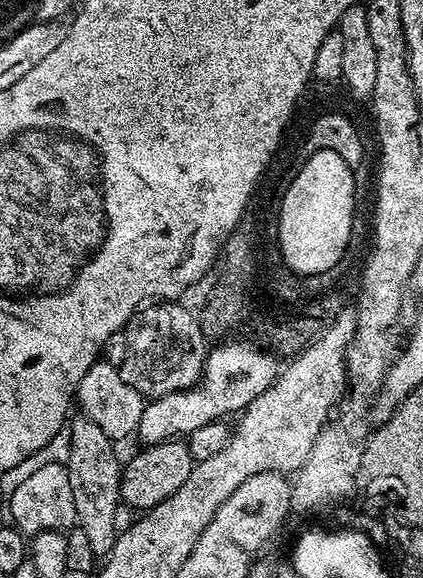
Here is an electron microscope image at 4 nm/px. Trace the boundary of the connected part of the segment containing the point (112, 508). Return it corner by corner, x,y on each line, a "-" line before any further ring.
84,415
74,416
68,422
71,429
70,457
67,462
69,478
71,479
71,495
75,495
76,528
87,535
91,543
91,551
95,555
104,555
111,551
119,532
117,525
117,505
121,500
121,470
122,458
117,458
114,438
107,435
107,431
91,423
91,419

